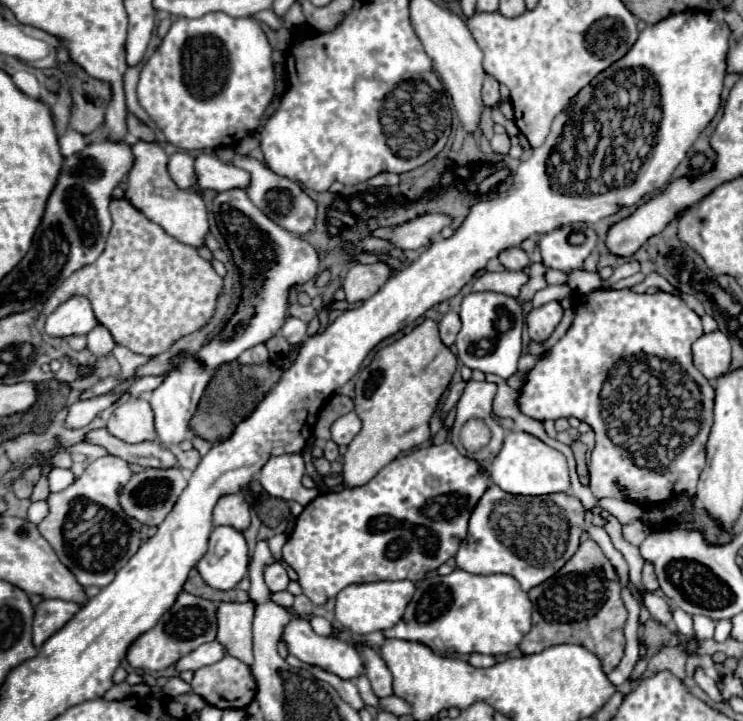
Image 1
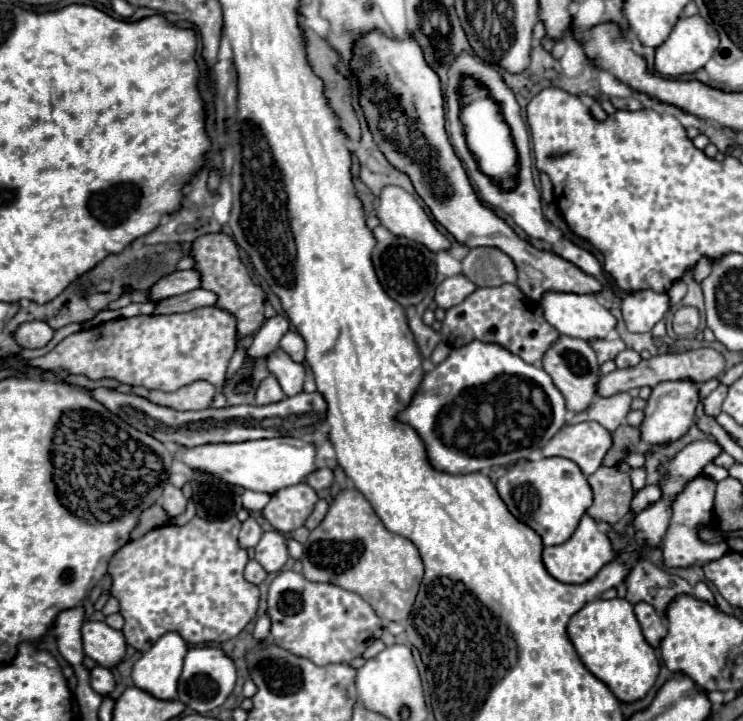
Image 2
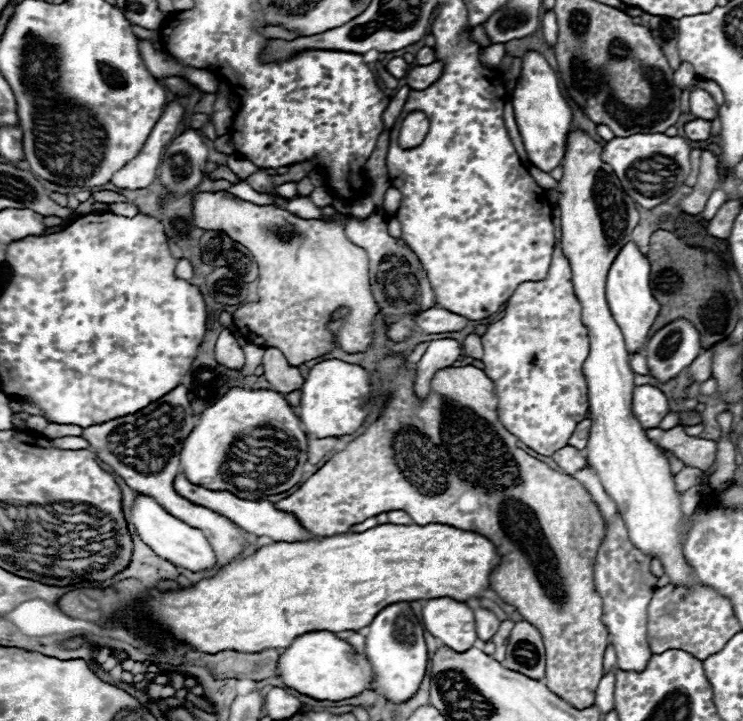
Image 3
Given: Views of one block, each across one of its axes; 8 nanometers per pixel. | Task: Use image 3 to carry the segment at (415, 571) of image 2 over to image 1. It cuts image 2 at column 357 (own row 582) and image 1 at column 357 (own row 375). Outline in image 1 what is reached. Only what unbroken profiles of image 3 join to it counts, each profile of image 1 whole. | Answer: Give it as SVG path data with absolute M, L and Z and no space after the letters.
M424 320L410 334L380 348L368 368L356 376L356 414L362 420L362 430L352 440L346 452L344 482L348 488L362 486L374 478L400 452L420 446L430 438L428 420L436 404L448 388L456 370L456 356L438 336L438 324Z

